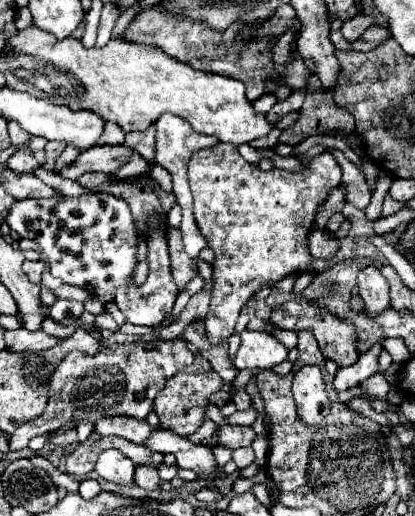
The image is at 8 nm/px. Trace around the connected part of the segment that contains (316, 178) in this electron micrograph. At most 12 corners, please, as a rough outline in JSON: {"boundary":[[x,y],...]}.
{"boundary":[[230,143],[188,161],[214,251],[206,335],[258,287],[312,269],[308,235],[342,169],[260,171]]}

